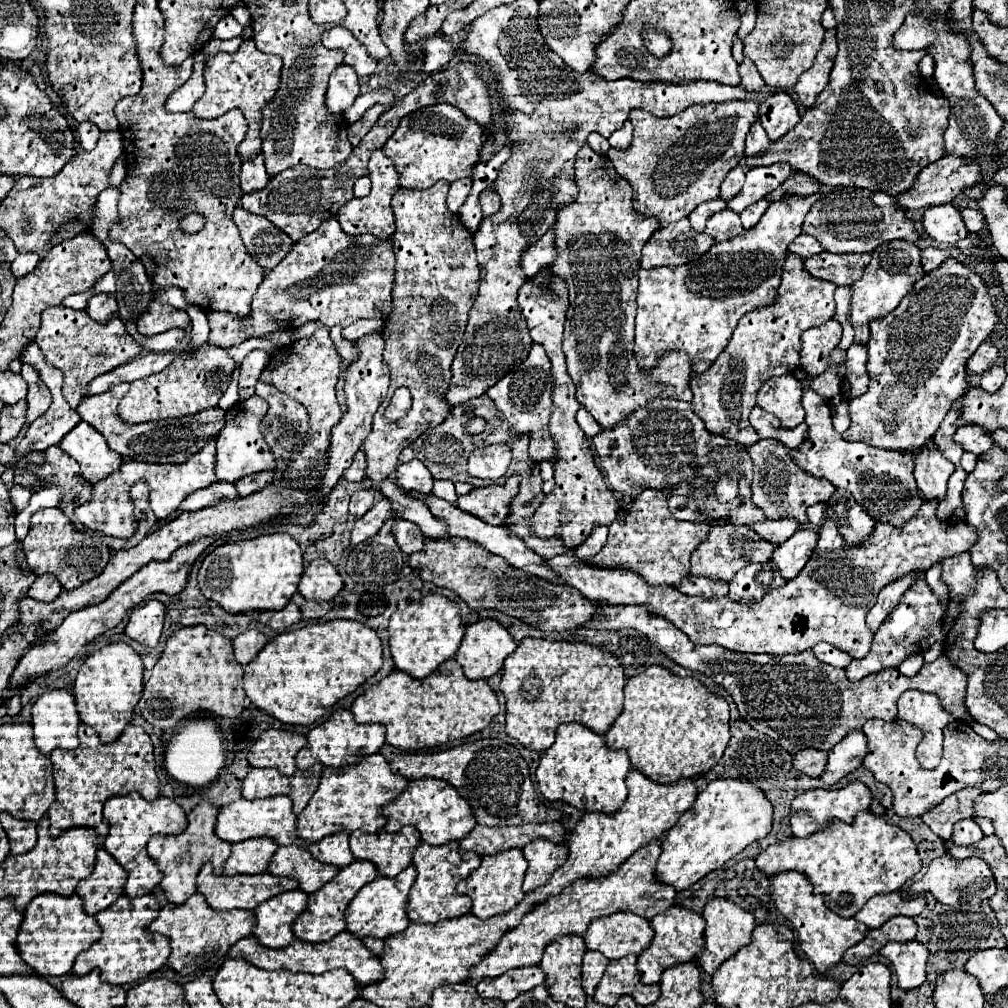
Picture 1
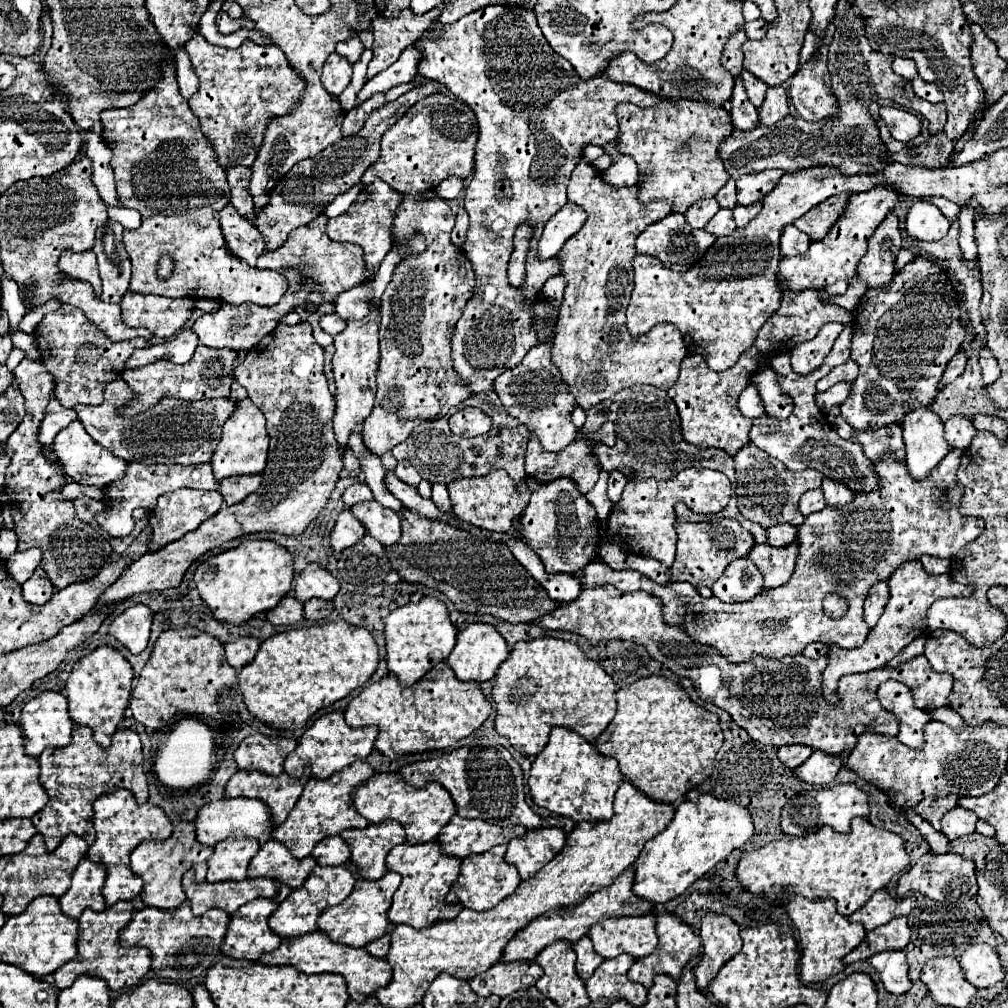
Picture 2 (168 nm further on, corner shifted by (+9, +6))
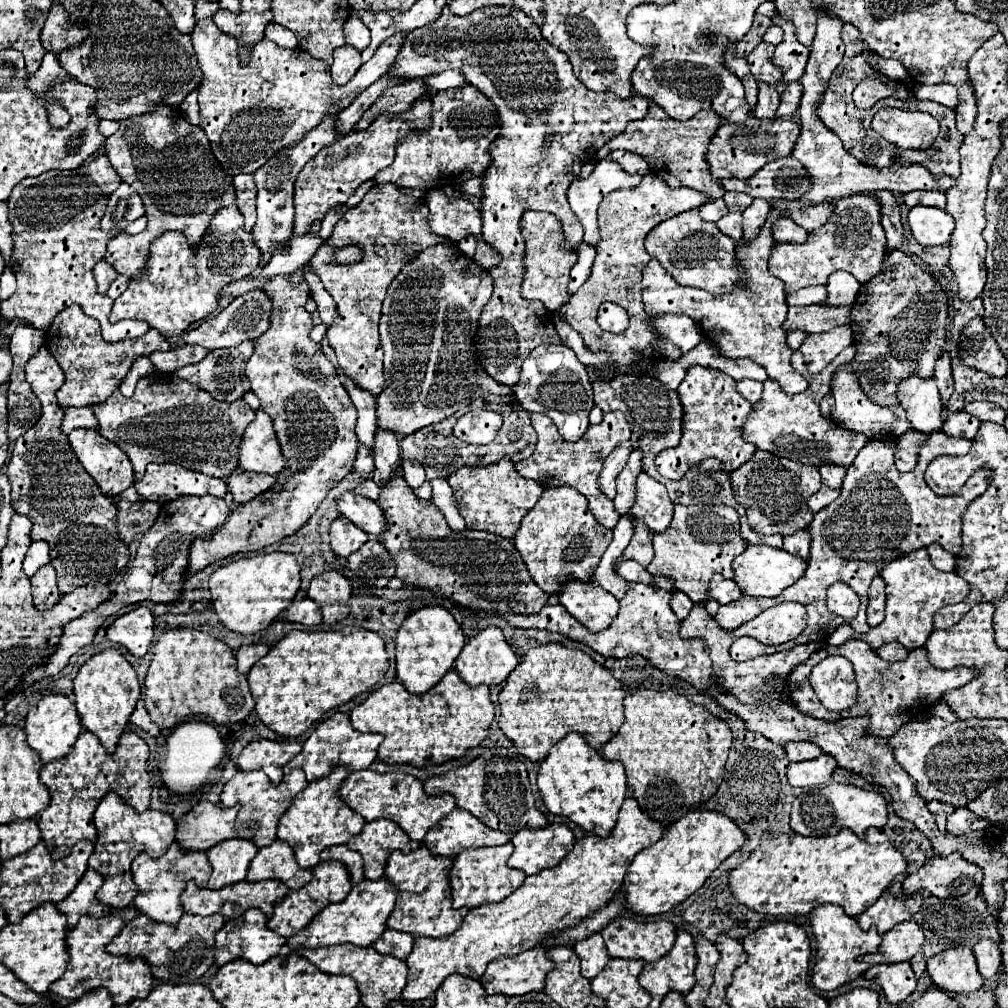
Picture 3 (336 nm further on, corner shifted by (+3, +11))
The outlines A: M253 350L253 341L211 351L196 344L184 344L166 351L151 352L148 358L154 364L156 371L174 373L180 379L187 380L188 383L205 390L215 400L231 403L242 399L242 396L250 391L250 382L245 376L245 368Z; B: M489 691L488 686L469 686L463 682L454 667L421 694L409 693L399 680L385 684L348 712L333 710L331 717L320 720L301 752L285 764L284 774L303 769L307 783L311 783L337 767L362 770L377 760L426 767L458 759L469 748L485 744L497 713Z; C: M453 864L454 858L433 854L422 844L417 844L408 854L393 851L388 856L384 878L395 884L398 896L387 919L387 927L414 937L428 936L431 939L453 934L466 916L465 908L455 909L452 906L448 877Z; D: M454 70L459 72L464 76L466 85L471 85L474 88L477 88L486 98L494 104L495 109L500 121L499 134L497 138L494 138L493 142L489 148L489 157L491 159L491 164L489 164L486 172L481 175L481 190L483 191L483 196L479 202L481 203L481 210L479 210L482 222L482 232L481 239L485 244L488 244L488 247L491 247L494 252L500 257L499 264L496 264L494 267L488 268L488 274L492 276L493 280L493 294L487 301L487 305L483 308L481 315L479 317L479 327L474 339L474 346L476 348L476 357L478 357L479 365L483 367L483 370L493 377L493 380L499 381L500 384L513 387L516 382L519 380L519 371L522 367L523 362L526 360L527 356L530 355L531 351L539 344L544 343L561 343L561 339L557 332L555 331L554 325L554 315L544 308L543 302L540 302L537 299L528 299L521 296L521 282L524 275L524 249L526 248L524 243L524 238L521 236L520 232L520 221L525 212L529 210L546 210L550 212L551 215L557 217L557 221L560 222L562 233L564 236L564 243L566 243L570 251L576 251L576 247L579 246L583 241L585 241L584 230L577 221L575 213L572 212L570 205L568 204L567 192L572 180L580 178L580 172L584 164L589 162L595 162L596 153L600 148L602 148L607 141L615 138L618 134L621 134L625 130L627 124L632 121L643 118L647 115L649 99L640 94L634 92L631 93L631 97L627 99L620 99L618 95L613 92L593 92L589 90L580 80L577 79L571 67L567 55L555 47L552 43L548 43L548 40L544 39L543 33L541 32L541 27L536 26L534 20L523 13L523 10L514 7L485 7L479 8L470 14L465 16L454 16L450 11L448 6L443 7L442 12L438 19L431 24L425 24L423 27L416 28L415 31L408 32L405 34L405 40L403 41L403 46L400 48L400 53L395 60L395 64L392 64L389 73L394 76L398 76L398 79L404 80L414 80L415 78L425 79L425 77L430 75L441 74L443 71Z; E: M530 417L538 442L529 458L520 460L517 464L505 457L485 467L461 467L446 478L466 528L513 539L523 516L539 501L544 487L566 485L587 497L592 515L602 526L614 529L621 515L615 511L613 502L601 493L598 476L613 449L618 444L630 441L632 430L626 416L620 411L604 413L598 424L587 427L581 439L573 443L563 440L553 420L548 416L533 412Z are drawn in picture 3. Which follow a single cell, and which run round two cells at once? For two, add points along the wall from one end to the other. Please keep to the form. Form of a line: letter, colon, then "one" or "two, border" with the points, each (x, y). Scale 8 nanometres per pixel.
A: two, border (208, 351), (199, 361), (182, 365), (174, 372)
B: two, border (348, 712), (350, 723), (356, 729), (376, 732), (383, 736), (377, 748), (377, 759)
C: one
D: one
E: two, border (514, 464), (514, 468), (521, 475), (535, 479), (544, 486)

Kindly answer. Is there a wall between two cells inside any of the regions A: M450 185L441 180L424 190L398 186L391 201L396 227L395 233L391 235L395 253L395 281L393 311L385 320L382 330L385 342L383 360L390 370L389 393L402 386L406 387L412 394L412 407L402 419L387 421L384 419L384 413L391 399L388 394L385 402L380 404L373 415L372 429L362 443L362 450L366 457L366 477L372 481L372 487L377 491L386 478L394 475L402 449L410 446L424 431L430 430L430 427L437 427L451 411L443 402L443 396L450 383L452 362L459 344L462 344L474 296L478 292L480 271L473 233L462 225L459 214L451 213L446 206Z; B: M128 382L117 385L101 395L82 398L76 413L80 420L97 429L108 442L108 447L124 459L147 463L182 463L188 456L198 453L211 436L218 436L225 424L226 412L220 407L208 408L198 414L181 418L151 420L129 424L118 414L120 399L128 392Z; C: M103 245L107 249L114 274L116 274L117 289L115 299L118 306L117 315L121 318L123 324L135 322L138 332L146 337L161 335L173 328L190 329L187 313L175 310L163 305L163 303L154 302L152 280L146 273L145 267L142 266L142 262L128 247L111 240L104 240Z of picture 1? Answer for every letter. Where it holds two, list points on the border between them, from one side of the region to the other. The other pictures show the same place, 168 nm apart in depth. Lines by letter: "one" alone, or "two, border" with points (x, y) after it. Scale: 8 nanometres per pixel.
A: one
B: one
C: two, border (152, 297), (145, 312), (135, 322)

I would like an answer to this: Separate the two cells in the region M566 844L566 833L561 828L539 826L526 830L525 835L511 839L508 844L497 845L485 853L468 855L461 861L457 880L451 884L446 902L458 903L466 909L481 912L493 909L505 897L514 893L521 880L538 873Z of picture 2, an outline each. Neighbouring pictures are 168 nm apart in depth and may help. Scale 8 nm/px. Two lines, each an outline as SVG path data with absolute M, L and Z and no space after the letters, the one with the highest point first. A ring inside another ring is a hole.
M539 826L526 830L525 835L511 839L505 862L515 866L522 880L538 873L566 844L566 833L561 828Z
M508 844L497 845L485 853L464 857L457 880L451 884L451 889L447 894L446 902L448 904L458 903L466 909L481 912L493 909L505 897L514 893L522 879L515 866L505 862L507 848Z

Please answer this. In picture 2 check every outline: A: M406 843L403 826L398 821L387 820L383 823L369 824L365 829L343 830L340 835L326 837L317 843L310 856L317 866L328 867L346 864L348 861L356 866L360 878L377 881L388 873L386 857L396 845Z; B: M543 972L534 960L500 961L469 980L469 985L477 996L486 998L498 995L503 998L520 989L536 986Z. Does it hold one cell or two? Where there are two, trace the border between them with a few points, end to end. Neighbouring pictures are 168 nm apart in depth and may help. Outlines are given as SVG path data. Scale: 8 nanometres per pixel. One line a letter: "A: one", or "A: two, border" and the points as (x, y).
A: two, border (340, 835), (340, 838), (349, 849), (350, 860)
B: one

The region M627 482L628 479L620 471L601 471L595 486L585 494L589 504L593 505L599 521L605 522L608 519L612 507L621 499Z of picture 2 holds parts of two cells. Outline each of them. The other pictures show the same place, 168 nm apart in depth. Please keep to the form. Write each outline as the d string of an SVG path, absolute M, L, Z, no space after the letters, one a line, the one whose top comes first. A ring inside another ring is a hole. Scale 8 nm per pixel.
M602 470L599 474L598 480L595 482L595 486L585 494L585 498L589 501L589 504L593 505L595 512L598 515L598 520L605 522L611 514L613 502L608 497L608 470Z
M610 471L608 480L608 497L613 504L618 503L621 499L627 482L628 479L626 479L625 475L621 474L620 471Z

